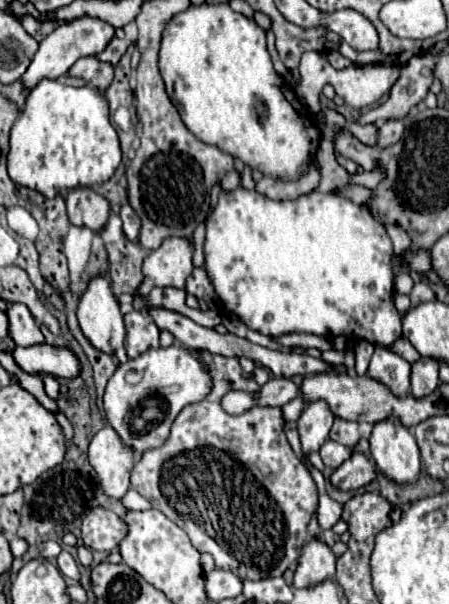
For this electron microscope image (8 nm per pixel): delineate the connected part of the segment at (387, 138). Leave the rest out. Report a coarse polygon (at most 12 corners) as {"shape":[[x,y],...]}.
{"shape":[[401,120],[379,126],[377,146],[387,148],[399,142],[405,126]]}

